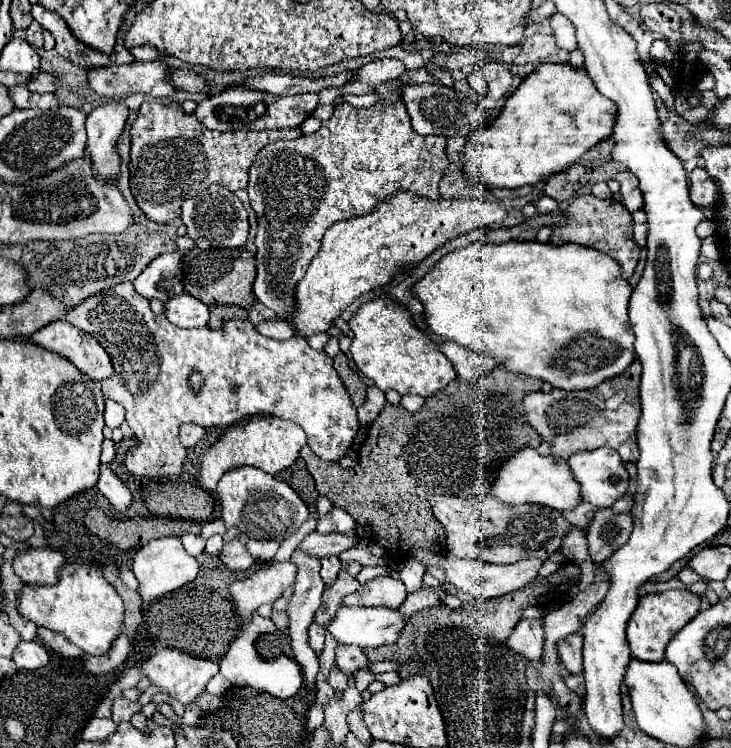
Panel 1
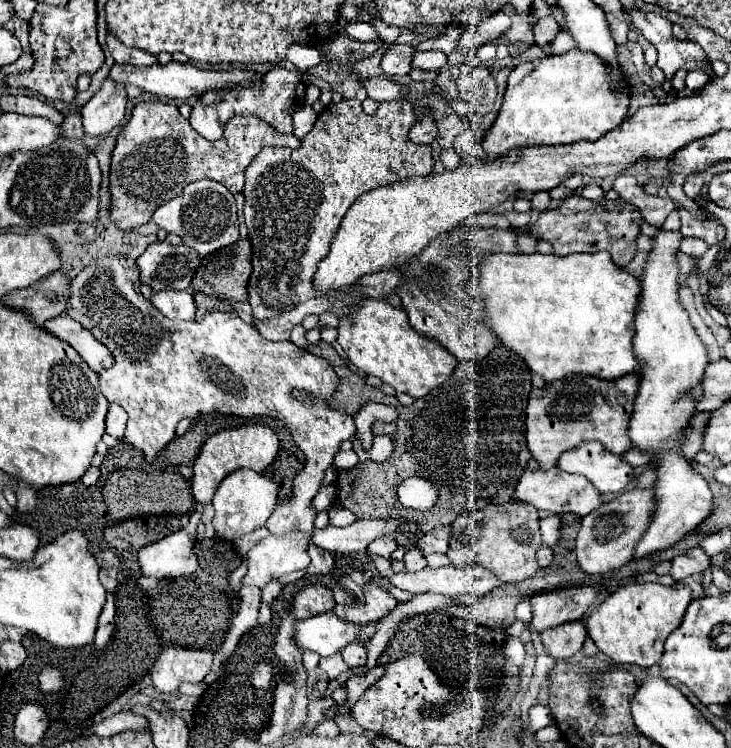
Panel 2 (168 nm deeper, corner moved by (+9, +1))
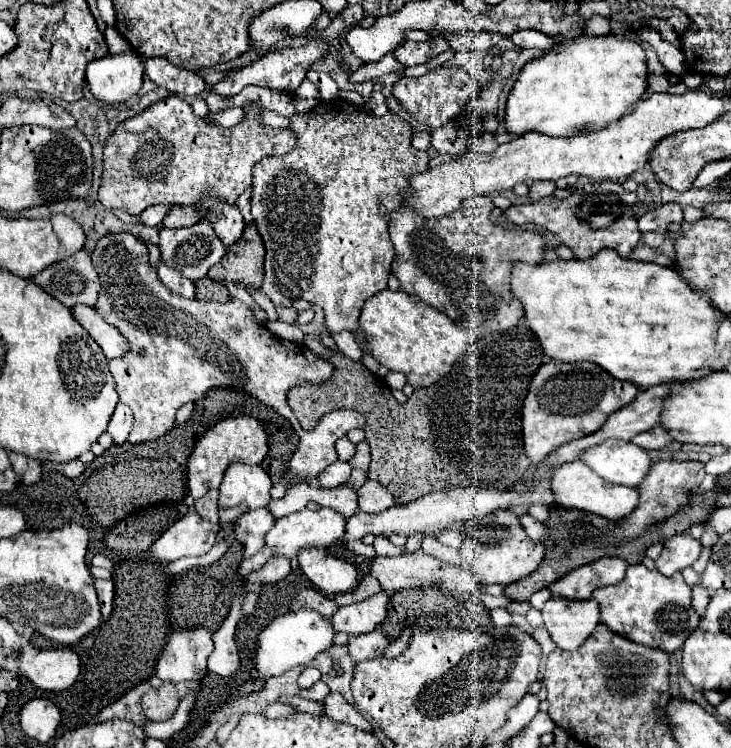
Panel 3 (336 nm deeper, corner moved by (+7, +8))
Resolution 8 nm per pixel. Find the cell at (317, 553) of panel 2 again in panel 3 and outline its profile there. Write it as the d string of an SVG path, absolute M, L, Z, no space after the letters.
M324 547L302 549L298 563L306 577L324 593L350 593L358 585L356 567L344 559L330 555Z

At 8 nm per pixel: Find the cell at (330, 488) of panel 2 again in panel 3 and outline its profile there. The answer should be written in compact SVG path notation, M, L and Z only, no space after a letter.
M334 463L322 475L318 475L318 483L324 489L334 489L338 485L346 485L350 471L352 471L352 467L348 463Z

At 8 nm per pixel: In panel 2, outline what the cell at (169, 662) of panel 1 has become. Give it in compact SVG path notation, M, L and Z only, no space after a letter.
M164 646L150 676L156 678L156 686L178 688L182 682L198 684L204 680L212 666L212 652Z

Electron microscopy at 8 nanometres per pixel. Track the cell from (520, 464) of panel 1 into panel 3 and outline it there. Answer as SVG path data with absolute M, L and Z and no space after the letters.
M570 461L570 463L564 463L558 469L554 469L554 473L552 473L552 493L554 493L554 503L560 505L560 507L596 513L596 515L602 515L606 519L620 519L620 517L628 515L638 503L636 487L612 485L608 481L602 481L582 461Z

